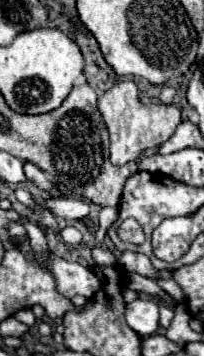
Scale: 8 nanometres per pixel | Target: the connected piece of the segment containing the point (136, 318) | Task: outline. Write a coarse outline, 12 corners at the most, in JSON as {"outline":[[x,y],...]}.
{"outline":[[135,299],[125,309],[127,325],[141,337],[159,327],[159,303]]}

